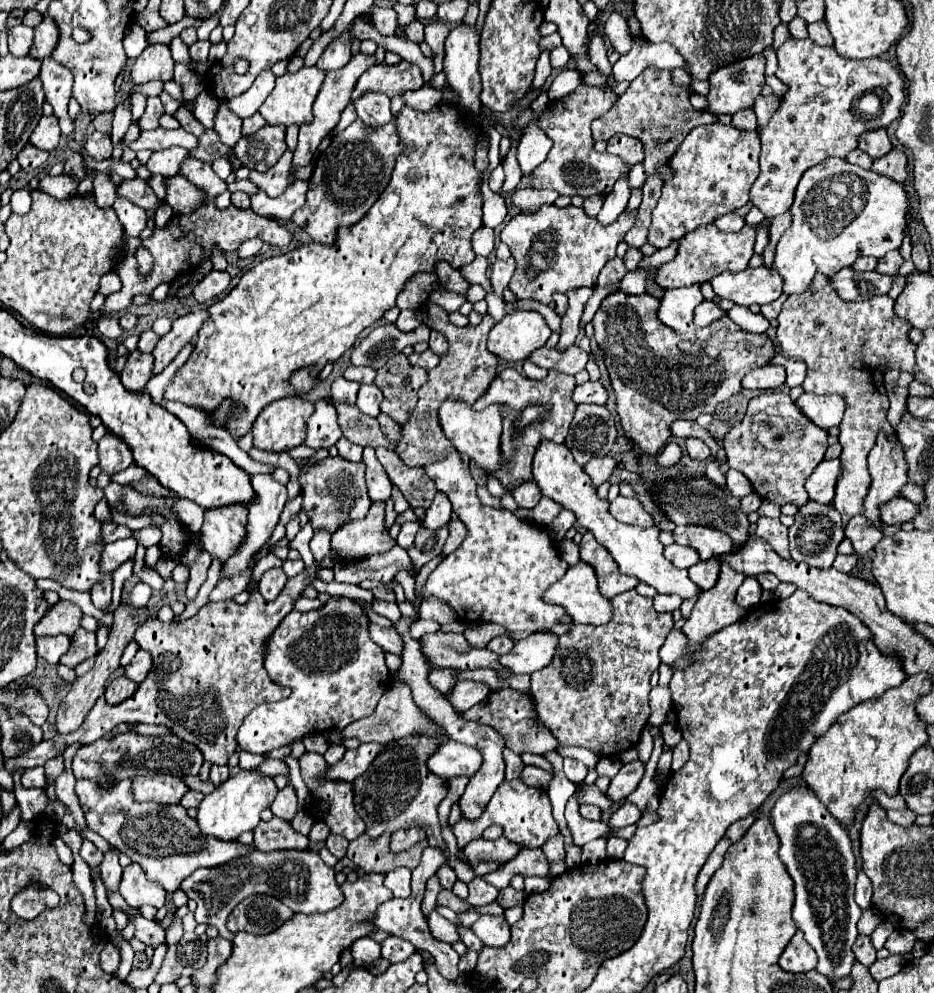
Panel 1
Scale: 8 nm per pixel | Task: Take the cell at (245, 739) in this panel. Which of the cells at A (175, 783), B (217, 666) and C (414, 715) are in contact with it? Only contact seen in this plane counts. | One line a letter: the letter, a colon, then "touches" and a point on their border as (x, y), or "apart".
A: apart
B: touches (270, 680)
C: touches (374, 709)

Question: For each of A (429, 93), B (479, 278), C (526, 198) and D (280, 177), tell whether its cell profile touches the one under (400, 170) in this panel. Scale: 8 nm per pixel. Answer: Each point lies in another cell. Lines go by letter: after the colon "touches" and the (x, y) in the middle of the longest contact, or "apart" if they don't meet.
A: touches (421, 110)
B: touches (468, 263)
C: apart
D: apart

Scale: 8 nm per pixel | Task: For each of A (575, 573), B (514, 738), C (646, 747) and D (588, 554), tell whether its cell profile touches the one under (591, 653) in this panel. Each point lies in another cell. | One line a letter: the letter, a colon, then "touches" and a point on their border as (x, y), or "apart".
A: touches (601, 624)
B: touches (540, 720)
C: touches (640, 735)
D: touches (622, 592)

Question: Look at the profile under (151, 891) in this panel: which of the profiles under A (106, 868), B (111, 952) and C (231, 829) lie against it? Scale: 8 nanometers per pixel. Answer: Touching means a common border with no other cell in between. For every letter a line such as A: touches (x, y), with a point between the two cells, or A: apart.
A: touches (119, 879)
B: apart
C: apart

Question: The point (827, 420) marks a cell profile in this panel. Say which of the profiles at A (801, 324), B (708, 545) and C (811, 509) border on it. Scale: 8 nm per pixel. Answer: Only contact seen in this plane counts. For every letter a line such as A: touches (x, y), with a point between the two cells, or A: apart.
A: touches (833, 393)
B: apart
C: apart

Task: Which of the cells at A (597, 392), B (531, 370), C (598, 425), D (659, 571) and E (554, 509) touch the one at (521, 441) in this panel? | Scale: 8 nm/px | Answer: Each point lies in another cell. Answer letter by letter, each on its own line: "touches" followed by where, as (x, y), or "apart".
A: touches (572, 397)
B: touches (533, 378)
C: touches (570, 423)
D: touches (537, 449)
E: apart

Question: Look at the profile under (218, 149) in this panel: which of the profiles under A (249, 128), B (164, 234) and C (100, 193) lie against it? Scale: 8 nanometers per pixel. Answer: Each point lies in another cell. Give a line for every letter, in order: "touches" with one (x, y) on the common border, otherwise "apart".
A: apart
B: touches (199, 160)
C: apart

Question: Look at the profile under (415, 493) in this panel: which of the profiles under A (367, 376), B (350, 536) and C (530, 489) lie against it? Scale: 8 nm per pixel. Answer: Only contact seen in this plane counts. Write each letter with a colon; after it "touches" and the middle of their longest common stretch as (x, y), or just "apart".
A: apart
B: apart
C: apart

